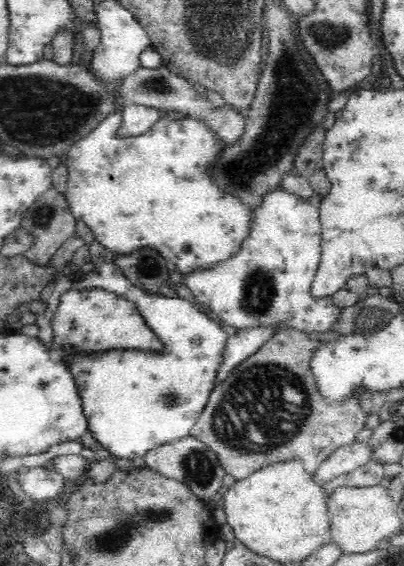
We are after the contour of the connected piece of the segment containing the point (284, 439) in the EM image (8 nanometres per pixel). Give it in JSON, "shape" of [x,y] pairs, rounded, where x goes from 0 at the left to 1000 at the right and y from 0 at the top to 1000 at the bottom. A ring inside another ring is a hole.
{"shape":[[[728,580],[686,585],[631,625],[614,629],[572,652],[572,657],[564,657],[564,663],[530,682],[507,724],[468,767],[493,772],[493,777],[512,784],[540,804],[559,836],[584,848],[614,845],[621,837],[671,820],[735,811],[750,813],[762,837],[780,839],[787,825],[829,795],[847,788],[879,786],[879,774],[889,761],[899,760],[911,735],[894,723],[884,701],[864,701],[849,714],[814,714],[795,700],[780,666],[770,659],[765,640],[780,618],[809,604],[839,601],[839,594],[839,587],[829,585],[800,587],[800,590],[760,590]]]}

